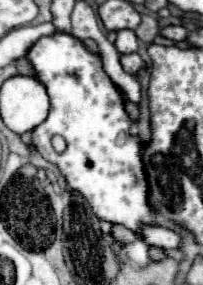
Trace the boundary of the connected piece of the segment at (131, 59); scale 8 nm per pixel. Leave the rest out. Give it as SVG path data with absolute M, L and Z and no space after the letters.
M138 53L122 55L122 57L120 57L120 63L122 63L124 71L126 71L126 73L132 73L132 75L136 75L136 73L140 71L140 67L142 67L142 59L140 59Z

